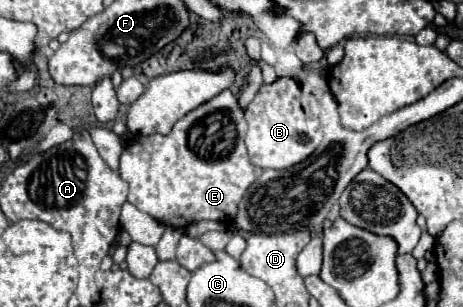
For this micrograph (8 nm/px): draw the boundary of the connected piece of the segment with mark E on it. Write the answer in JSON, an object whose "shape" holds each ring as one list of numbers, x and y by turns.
{"shape":[[226,89,214,99,190,111,186,117,182,117,174,125,170,135,148,135,148,137,134,139,134,143,130,143,124,149,120,157,120,169,118,169,120,177,130,185,128,201,168,227,184,229,202,219,230,223,236,215,236,207,244,191,262,173,260,167,250,163,246,145,244,145,244,135,246,135,244,113,238,107,236,97]]}

